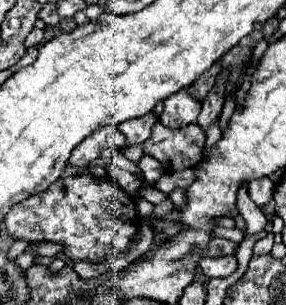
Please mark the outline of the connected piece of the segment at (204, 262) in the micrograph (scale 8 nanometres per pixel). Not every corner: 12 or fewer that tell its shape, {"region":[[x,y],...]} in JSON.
{"region":[[201,258],[207,278],[225,278],[237,270],[237,258]]}

